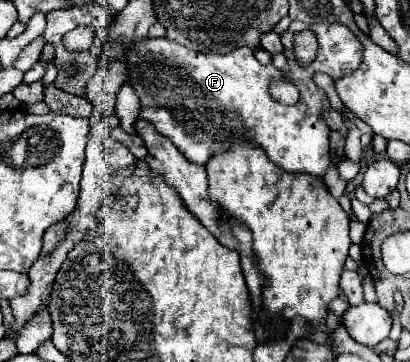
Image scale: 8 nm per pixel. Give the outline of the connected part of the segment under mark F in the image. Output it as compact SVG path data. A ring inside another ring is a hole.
M291 21L289 29L287 29L287 35L289 35L287 49L293 49L293 45L295 45L293 35L299 31L305 31L305 29L313 31L319 41L317 57L309 65L303 65L303 67L295 59L289 57L287 71L275 69L273 65L261 65L255 59L251 47L239 47L227 55L213 55L213 53L209 55L209 53L189 51L187 47L183 47L177 41L171 41L167 37L145 37L141 41L125 45L125 49L127 49L125 51L127 83L139 95L139 101L141 101L139 117L143 121L149 121L151 125L155 125L155 129L163 137L167 137L187 157L187 161L191 161L195 165L207 165L215 153L227 151L233 141L251 141L251 143L257 143L261 149L265 149L267 157L287 173L309 173L315 177L325 177L327 169L331 167L331 155L329 155L331 129L321 119L321 111L329 105L329 101L327 101L323 89L319 89L313 83L313 75L317 71L327 73L331 79L341 79L343 75L351 75L353 69L361 65L363 45L343 25L305 25L299 21ZM281 77L287 77L289 81L293 81L301 93L297 105L293 105L293 107L279 103L277 99L273 99L273 95L269 91L273 79L281 79ZM229 117L231 119L239 117L243 121L241 131L235 131L223 123L223 119L229 119Z

